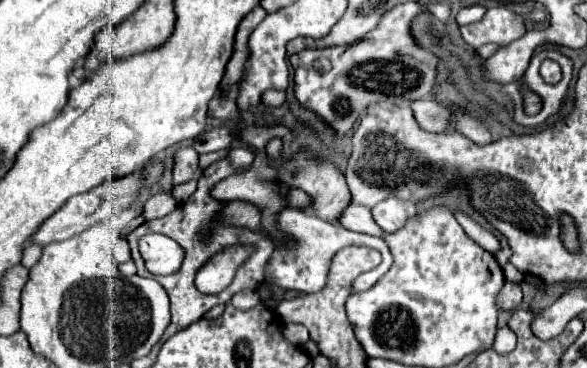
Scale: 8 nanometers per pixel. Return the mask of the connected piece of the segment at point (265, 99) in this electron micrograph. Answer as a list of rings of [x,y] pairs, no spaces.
[[[268,89],[268,91],[264,91],[264,93],[262,93],[262,103],[264,103],[264,105],[270,105],[270,107],[278,107],[278,105],[282,105],[282,103],[284,103],[284,99],[286,99],[284,91]]]

